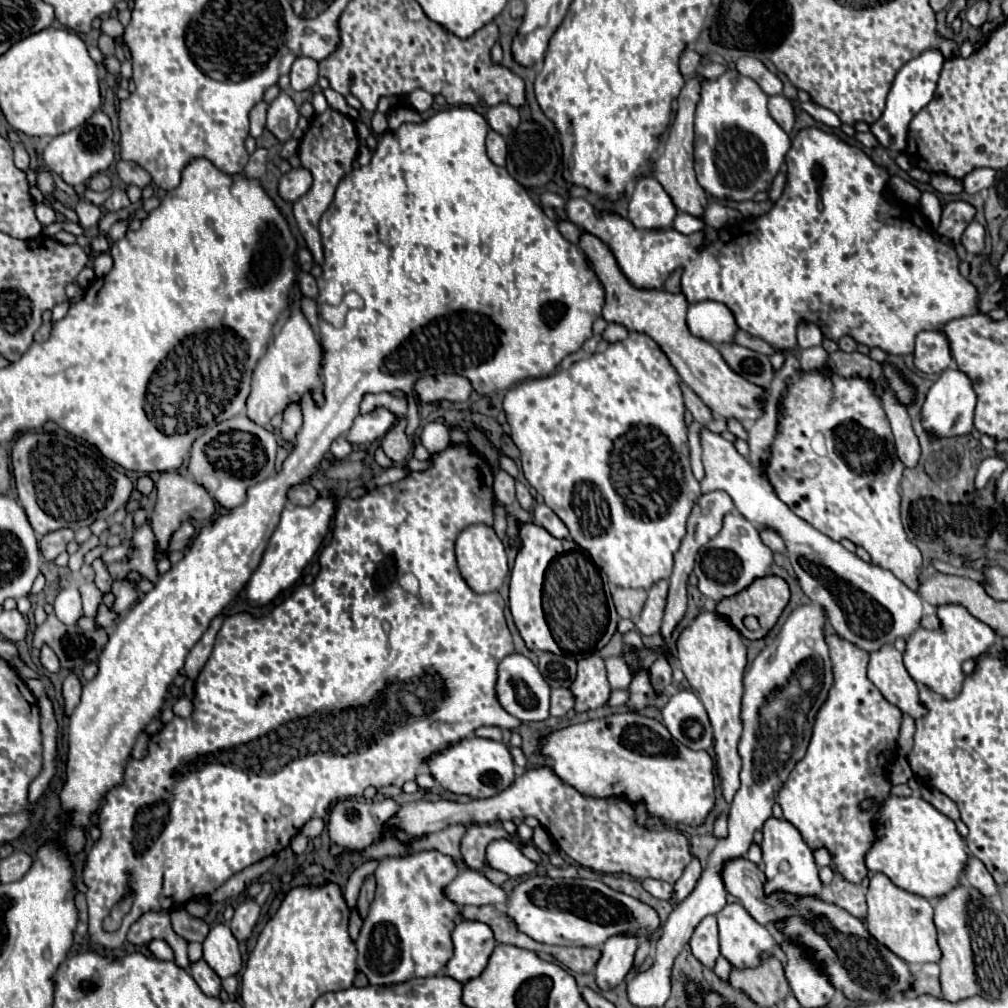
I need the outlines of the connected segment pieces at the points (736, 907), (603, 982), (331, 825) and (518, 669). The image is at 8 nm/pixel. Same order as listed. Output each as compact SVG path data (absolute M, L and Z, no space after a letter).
M735 901L727 903L719 913L719 943L721 943L721 955L735 967L735 969L753 969L761 963L761 955L773 955L779 947L779 941L771 935L771 931L765 925L759 925L745 907Z
M615 935L601 947L601 957L595 965L595 983L601 991L615 989L631 971L637 939Z
M359 799L337 801L329 811L329 821L327 821L329 839L333 843L347 847L347 849L353 849L353 851L365 849L371 843L381 839L381 833L385 829L383 827L385 819L389 819L389 815L393 815L393 811L397 811L397 807L399 805L393 799L381 799L381 801L373 801L373 803L365 803L365 801L359 801Z
M511 653L501 661L499 679L497 679L499 703L505 707L505 711L509 711L523 723L545 721L549 717L549 691L551 691L551 687L545 683L545 679L541 677L541 673L533 665L533 661L527 659L525 655Z

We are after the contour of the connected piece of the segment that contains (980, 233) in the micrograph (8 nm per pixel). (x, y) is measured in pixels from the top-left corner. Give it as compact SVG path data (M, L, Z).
M973 221L973 223L965 229L961 243L963 243L963 247L967 249L967 253L979 255L979 253L985 249L985 229L983 229L983 225L979 225L977 221Z

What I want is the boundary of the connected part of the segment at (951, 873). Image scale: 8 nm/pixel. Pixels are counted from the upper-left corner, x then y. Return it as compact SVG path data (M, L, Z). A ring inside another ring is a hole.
M911 795L887 797L881 803L879 821L879 839L865 857L869 871L885 873L897 887L925 899L943 897L959 885L969 855L965 851L965 839L957 833L953 819L919 795Z

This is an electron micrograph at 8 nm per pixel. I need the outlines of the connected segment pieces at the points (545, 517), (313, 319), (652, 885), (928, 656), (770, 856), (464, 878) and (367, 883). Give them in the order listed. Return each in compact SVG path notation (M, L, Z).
M537 505L535 507L533 523L545 527L553 537L559 537L559 539L567 539L569 537L569 529L565 527L565 523L547 505Z
M303 297L301 305L303 305L305 317L309 319L309 323L311 323L313 327L317 327L317 323L319 323L319 315L317 315L317 305L315 305L315 301L313 301L313 299L305 299L305 297Z
M645 879L643 889L657 899L669 899L669 895L673 895L673 887L669 883L657 881L657 879Z
M959 603L939 605L937 617L941 621L939 629L927 631L927 629L919 627L907 639L907 651L905 651L903 659L905 659L905 667L907 667L909 675L917 683L923 683L923 685L931 687L933 691L937 691L939 695L945 695L947 699L951 699L953 695L957 695L957 691L961 691L961 683L965 679L963 671L961 671L961 663L965 659L975 659L977 655L987 651L995 643L997 635L987 623L973 617Z
M769 817L765 821L761 851L763 851L763 863L767 875L767 883L765 883L767 893L787 891L795 895L819 895L823 885L819 881L819 869L813 861L813 851L789 821L775 817Z
M461 871L447 887L447 895L457 905L505 905L507 893L479 871Z
M369 875L369 877L363 881L363 885L361 885L359 901L357 901L357 909L359 909L359 915L361 915L361 917L367 915L369 903L373 901L373 893L375 893L375 877Z

